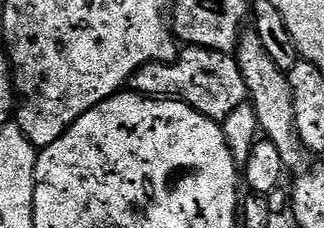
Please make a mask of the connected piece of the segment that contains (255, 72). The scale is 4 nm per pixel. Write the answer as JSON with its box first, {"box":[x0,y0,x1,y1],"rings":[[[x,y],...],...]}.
{"box":[235,29,307,173],"rings":[[[252,29],[242,30],[235,58],[243,73],[248,102],[252,103],[261,126],[260,134],[269,139],[275,145],[275,149],[279,149],[279,157],[283,157],[286,169],[293,173],[300,172],[306,166],[307,152],[305,146],[301,144],[301,138],[297,136],[293,90],[289,85],[288,74],[277,68],[271,57],[267,57],[263,41],[259,41],[256,31]]]}

